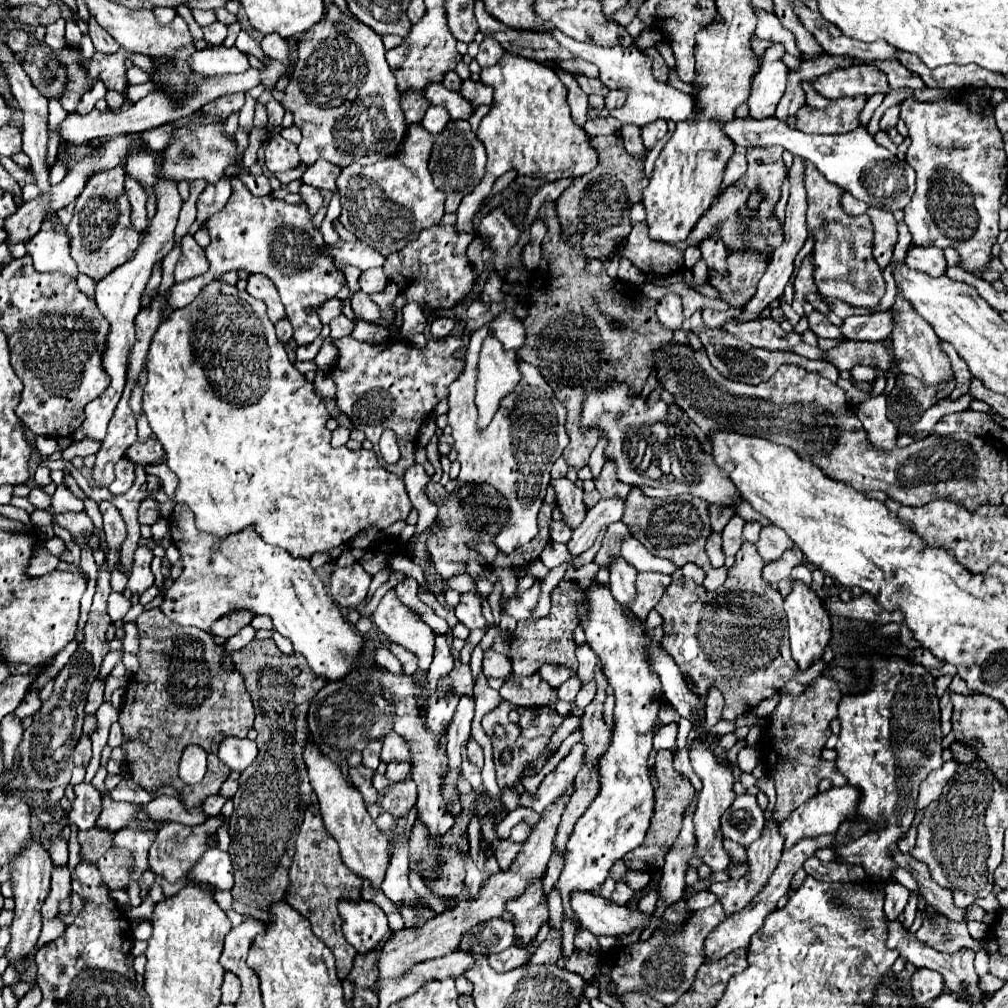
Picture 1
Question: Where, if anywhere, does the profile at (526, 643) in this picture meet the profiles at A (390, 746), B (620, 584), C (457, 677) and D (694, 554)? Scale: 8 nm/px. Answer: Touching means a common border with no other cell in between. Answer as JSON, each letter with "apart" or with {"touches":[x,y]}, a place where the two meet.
{"A":"apart","B":"apart","C":"apart","D":"apart"}

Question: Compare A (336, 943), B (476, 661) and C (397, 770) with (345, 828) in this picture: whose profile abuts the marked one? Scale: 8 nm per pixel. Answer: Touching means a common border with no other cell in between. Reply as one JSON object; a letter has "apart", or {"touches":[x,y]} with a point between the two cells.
{"A":{"touches":[338,845]},"B":"apart","C":"apart"}

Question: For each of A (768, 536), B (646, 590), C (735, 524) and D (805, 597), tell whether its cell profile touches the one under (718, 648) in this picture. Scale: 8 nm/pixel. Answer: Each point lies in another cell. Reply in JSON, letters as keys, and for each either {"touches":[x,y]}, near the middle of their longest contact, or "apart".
{"A":{"touches":[758,553]},"B":{"touches":[662,595]},"C":{"touches":[739,548]},"D":{"touches":[789,643]}}

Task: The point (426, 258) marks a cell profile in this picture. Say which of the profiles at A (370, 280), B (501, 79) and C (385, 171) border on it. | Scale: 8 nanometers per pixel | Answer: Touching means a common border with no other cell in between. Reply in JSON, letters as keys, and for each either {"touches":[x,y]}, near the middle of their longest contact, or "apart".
{"A":{"touches":[384,273]},"B":{"touches":[461,231]},"C":{"touches":[413,240]}}

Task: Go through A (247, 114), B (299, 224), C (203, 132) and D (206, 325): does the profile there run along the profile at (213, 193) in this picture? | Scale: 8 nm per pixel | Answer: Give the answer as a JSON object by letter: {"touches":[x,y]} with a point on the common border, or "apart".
{"A":"apart","B":{"touches":[225,204]},"C":{"touches":[216,181]},"D":"apart"}

